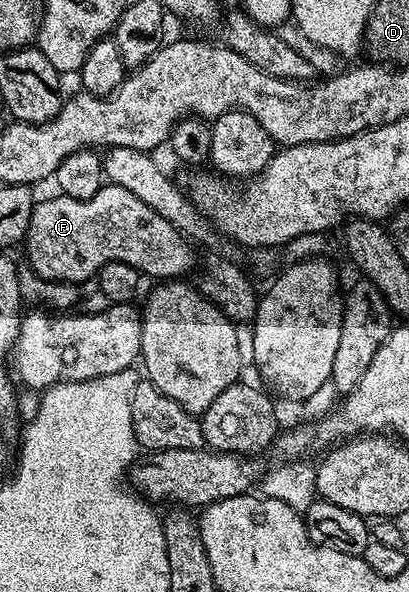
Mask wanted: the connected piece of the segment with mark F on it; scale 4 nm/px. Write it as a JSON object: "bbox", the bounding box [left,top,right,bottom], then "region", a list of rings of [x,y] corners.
{"bbox":[25,184,195,283],"region":[[[104,184],[88,201],[54,196],[36,200],[25,238],[25,261],[38,277],[84,283],[109,263],[129,263],[144,278],[183,279],[195,265],[192,242],[125,187]]]}

